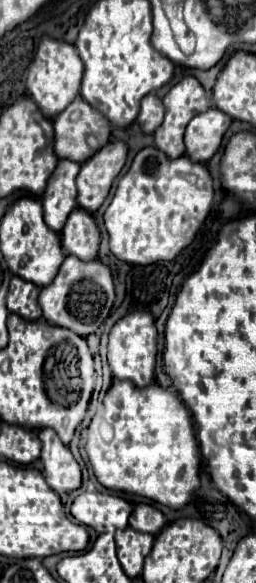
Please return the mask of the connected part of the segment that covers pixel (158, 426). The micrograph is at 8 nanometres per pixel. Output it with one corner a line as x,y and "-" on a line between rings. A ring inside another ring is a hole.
113,380
103,400
103,414
95,414
89,424
85,452
89,464
93,466
95,478
107,490
139,494
173,510
187,506
193,494
199,490
199,444
195,438
191,414
173,390
165,390
159,384
135,388
131,382

